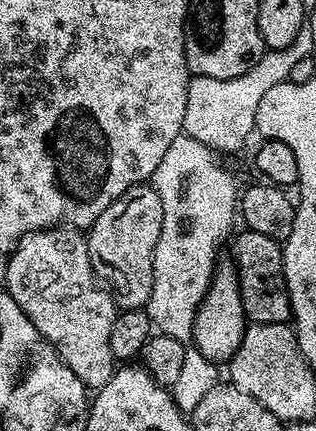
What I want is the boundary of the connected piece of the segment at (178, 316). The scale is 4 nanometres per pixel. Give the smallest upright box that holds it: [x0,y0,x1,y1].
[145,133,238,343]

